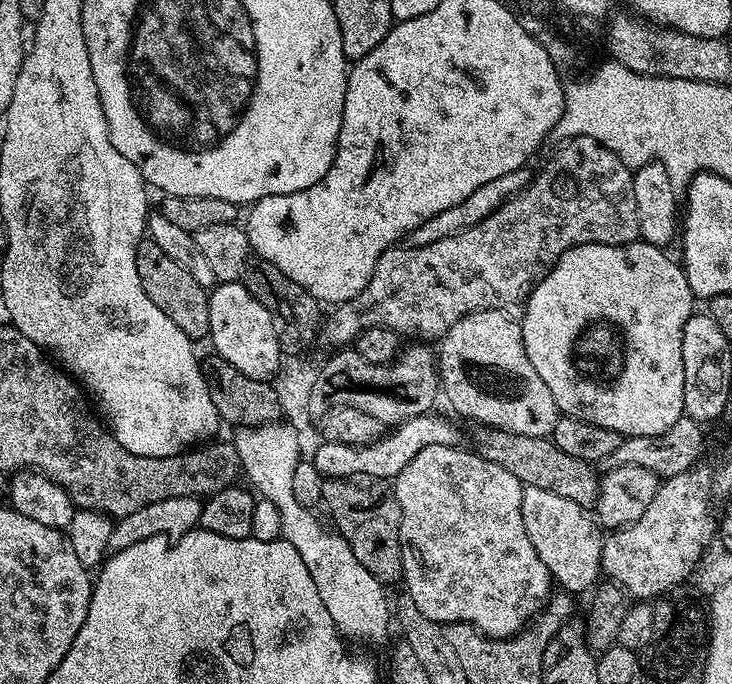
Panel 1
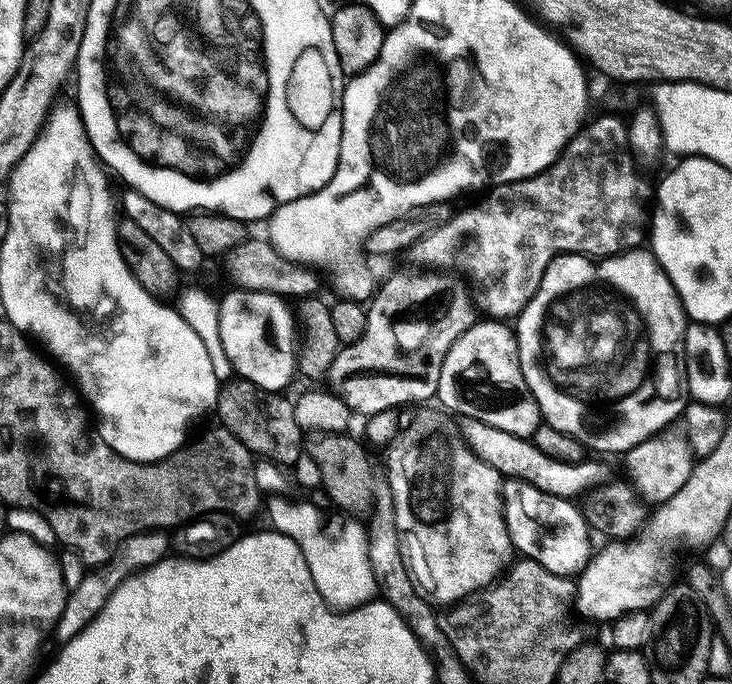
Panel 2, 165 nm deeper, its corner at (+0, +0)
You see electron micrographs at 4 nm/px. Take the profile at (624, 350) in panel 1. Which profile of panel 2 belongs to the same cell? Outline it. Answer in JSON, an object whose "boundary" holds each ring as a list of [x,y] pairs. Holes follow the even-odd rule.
{"boundary":[[[624,250],[615,256],[606,256],[600,259],[592,259],[583,254],[565,254],[556,256],[550,262],[550,266],[546,266],[546,274],[542,274],[542,282],[538,286],[538,290],[534,294],[534,298],[530,298],[530,302],[523,308],[520,315],[515,317],[514,331],[516,333],[516,345],[518,346],[518,354],[520,355],[520,369],[526,378],[526,386],[530,386],[530,390],[534,394],[534,398],[540,407],[540,415],[543,423],[554,426],[554,430],[562,430],[562,434],[570,434],[577,442],[584,445],[585,449],[594,451],[596,454],[604,454],[600,452],[617,452],[623,454],[629,452],[634,446],[638,446],[643,440],[649,440],[651,436],[663,433],[664,428],[672,419],[679,417],[686,407],[686,381],[684,378],[684,369],[678,357],[684,351],[684,330],[686,327],[686,313],[684,311],[684,303],[680,300],[680,295],[674,290],[674,286],[670,282],[670,278],[664,273],[664,268],[656,261],[656,257],[648,250]]]}

